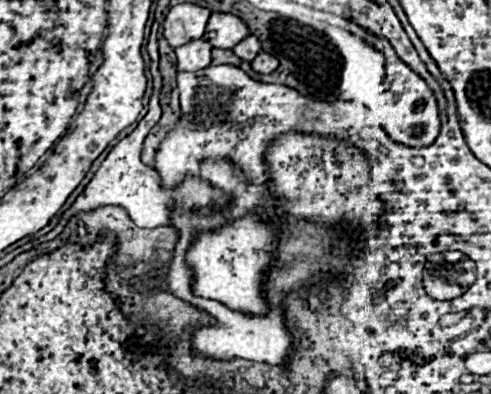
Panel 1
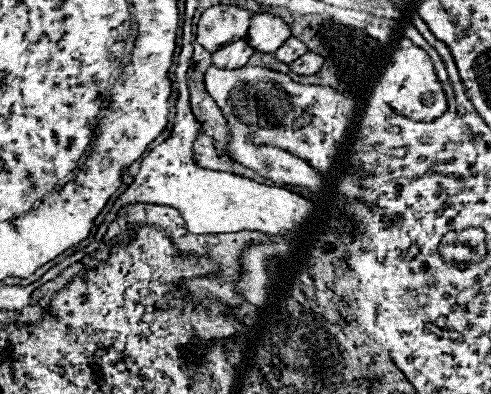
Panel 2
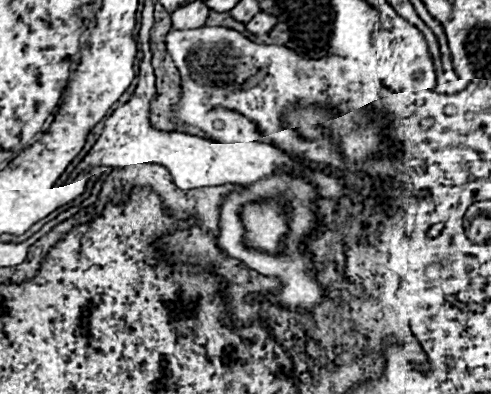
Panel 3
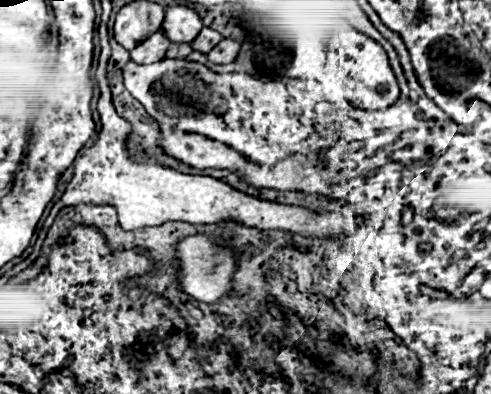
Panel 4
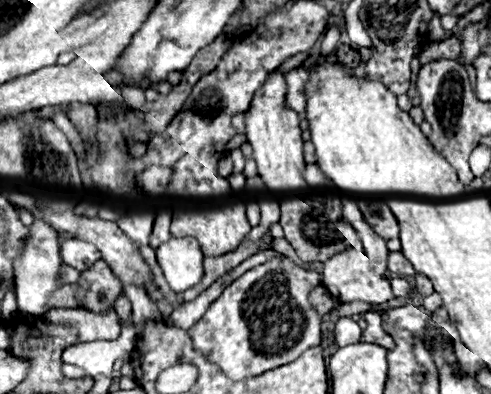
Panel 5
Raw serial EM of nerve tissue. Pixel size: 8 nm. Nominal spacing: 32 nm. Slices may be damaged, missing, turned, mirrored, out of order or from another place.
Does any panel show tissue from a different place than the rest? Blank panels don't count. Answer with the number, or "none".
5

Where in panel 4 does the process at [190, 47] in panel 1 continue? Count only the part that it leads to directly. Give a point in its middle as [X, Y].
[153, 50]

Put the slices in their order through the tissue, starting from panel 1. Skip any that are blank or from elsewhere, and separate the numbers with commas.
1, 3, 2, 4

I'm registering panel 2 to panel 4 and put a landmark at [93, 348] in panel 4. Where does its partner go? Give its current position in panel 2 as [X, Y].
[149, 347]

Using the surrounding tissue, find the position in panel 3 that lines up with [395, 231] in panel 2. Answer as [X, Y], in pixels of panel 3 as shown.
[423, 207]

